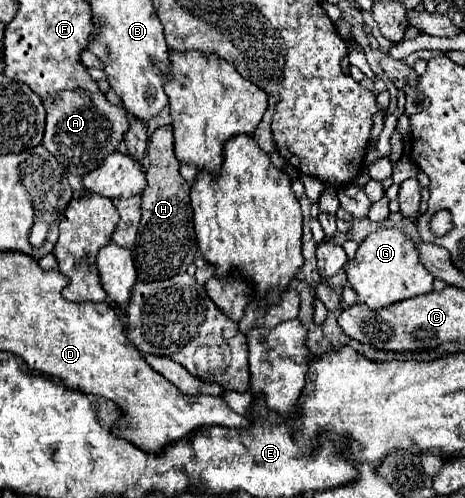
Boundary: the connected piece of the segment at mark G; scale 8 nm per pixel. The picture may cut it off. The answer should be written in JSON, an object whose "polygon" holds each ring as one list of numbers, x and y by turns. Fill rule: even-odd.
{"polygon":[[395,228,371,232,357,248,355,258,345,268,349,286,357,292,359,300,371,310,387,308,403,298,429,294,433,290,433,276,419,260,415,244]]}

